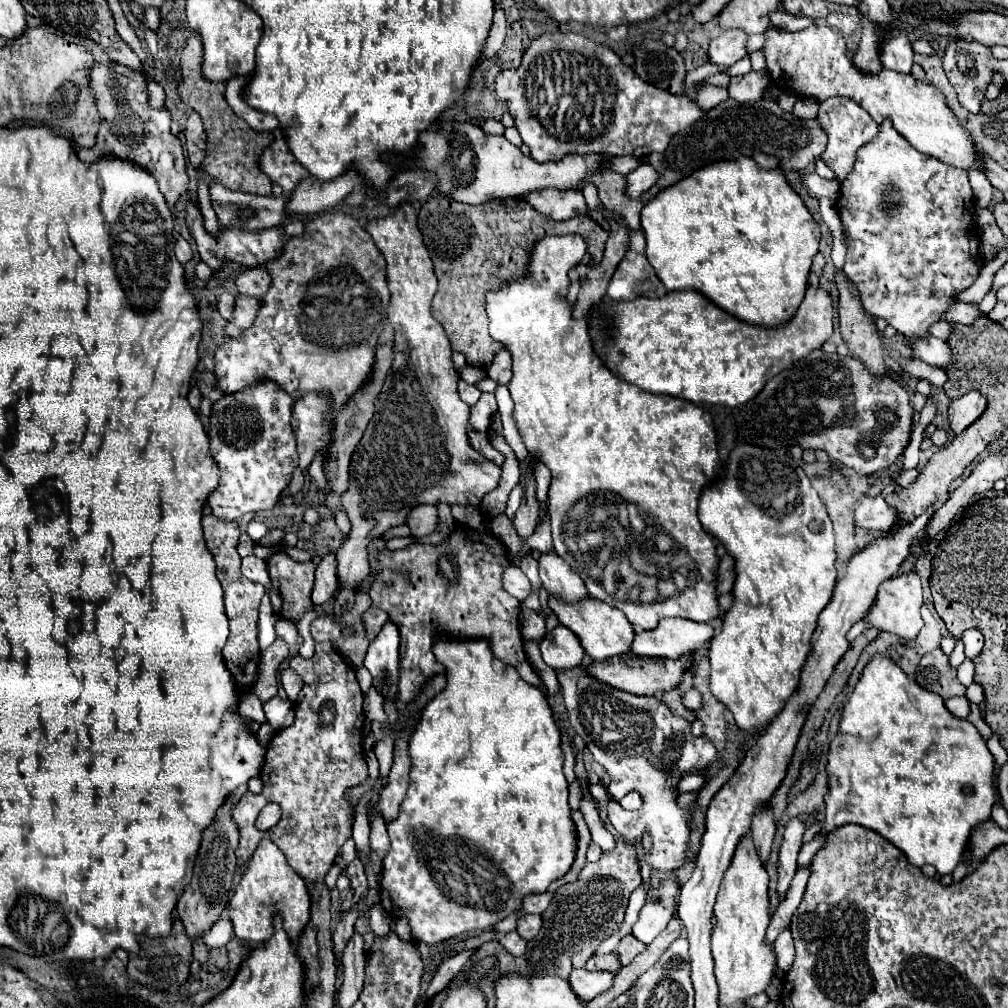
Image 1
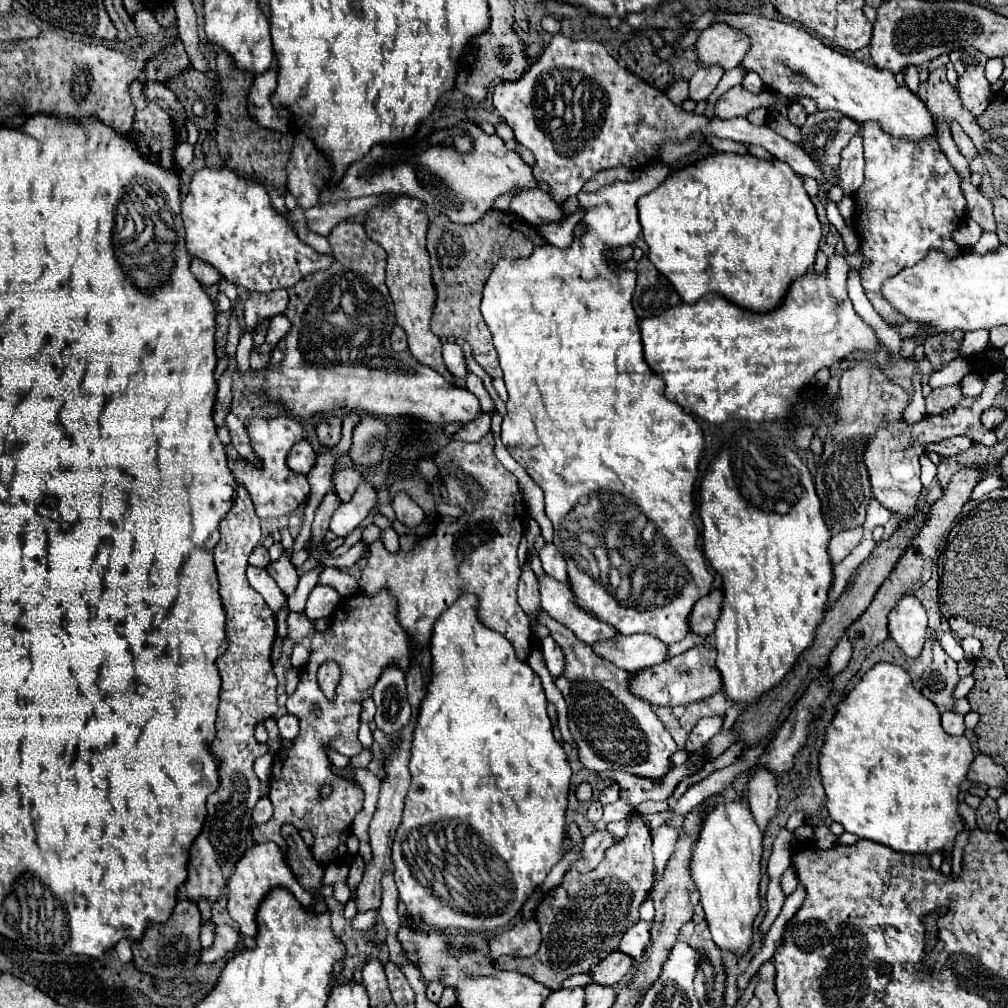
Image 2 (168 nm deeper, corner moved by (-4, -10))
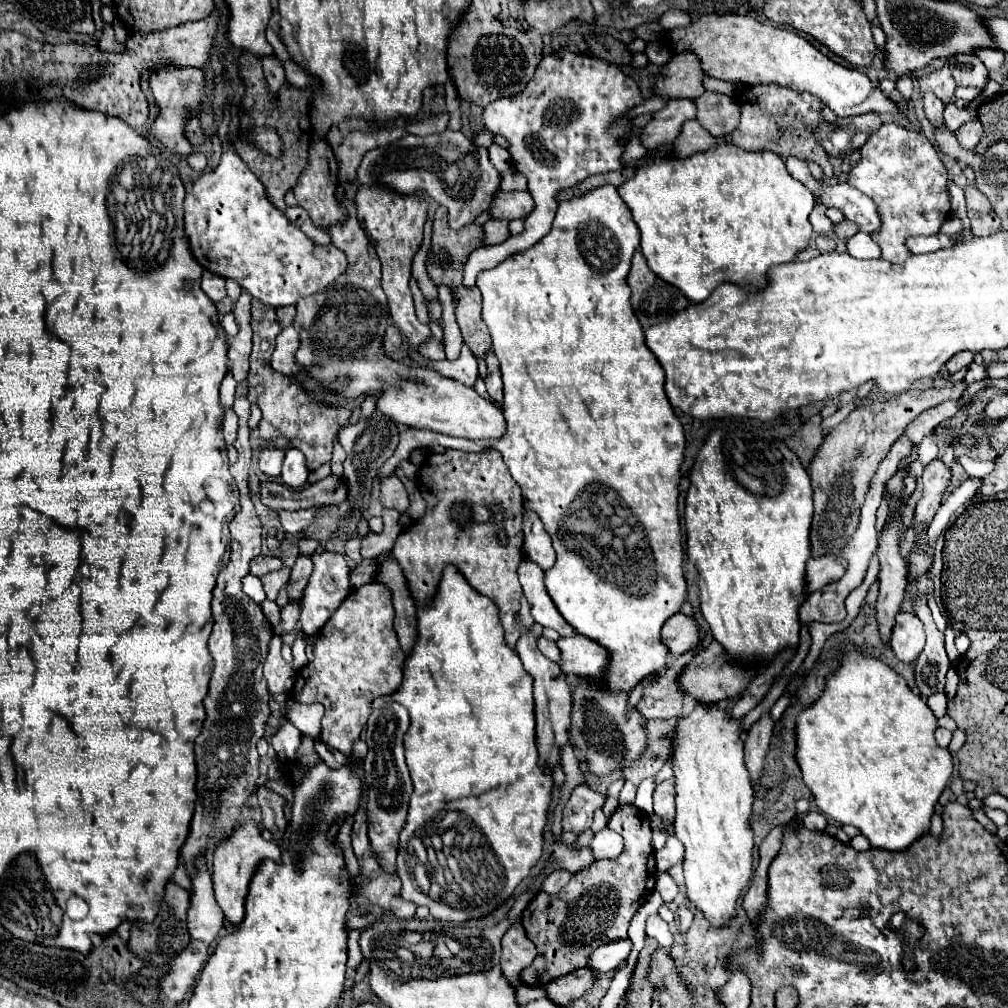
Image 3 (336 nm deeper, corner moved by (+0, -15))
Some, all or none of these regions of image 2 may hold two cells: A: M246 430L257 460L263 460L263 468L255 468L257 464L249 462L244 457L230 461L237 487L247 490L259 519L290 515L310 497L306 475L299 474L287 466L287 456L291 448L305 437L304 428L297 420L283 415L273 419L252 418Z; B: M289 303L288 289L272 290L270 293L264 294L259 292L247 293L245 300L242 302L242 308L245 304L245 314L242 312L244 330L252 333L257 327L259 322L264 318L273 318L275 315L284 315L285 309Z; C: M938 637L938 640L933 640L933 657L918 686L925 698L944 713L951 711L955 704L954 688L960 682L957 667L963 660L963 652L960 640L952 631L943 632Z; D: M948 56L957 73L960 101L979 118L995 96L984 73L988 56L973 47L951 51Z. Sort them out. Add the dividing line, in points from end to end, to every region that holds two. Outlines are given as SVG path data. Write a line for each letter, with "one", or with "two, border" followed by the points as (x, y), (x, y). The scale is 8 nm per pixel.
A: one
B: one
C: two, border (938, 640), (942, 649), (958, 662)
D: one

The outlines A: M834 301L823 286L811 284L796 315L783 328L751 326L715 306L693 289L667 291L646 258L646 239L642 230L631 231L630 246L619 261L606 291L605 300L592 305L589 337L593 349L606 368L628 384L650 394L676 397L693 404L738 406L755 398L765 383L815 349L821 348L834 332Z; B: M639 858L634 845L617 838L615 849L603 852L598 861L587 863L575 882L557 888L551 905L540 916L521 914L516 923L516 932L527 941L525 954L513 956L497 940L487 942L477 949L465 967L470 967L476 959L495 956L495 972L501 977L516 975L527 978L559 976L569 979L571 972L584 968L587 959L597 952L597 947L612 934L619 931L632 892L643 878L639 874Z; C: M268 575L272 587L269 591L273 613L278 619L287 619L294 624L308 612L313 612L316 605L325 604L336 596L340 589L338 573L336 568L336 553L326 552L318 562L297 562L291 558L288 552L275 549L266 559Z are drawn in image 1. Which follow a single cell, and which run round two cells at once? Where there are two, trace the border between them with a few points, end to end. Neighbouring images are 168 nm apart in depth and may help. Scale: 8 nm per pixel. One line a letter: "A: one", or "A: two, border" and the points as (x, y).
A: two, border (668, 291), (660, 297), (654, 298), (639, 296), (630, 300), (605, 300)
B: two, border (540, 915), (541, 927), (527, 941)
C: two, border (316, 562), (313, 573), (313, 586), (310, 593), (310, 597), (315, 605)

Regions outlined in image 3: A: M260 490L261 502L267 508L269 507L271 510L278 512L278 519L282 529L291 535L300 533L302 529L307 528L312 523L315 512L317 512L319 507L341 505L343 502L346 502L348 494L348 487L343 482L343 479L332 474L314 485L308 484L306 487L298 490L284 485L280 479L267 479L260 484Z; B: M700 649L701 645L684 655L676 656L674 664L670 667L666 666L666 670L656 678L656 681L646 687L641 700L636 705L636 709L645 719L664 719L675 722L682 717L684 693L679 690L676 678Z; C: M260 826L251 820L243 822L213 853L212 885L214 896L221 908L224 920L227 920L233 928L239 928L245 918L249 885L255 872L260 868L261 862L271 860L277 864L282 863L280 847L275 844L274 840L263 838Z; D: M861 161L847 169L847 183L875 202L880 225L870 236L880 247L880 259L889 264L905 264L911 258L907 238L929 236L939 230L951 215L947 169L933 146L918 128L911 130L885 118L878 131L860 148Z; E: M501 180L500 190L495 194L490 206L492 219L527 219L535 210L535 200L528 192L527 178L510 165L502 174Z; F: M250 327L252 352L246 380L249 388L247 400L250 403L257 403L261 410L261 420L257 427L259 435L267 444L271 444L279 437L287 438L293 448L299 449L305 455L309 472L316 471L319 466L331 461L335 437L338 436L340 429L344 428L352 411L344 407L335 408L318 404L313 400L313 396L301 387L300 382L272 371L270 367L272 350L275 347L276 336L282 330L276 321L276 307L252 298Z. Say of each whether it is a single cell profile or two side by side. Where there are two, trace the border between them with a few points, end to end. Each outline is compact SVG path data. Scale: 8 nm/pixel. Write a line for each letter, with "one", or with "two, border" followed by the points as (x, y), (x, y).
A: two, border (317, 508), (313, 505), (294, 510), (281, 509), (278, 512)
B: one
C: one
D: one
E: two, border (500, 190), (525, 189), (527, 191)
F: one

